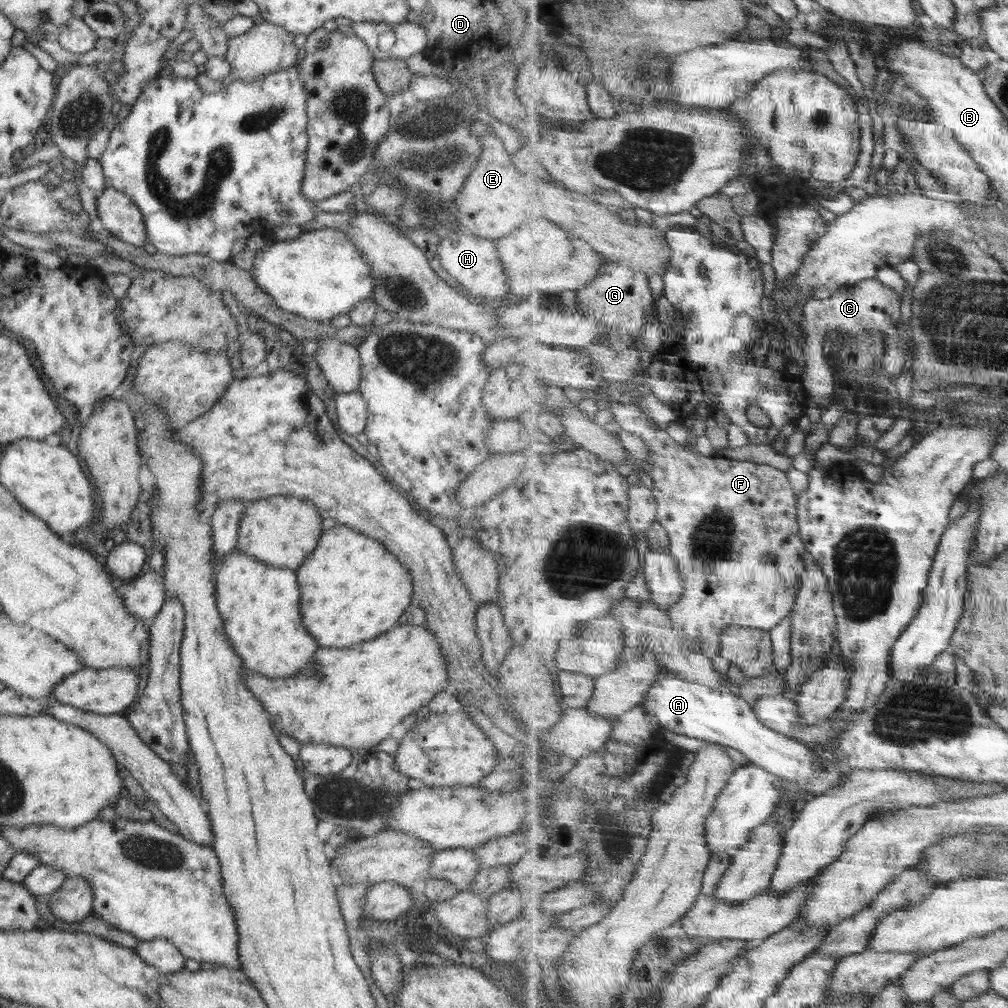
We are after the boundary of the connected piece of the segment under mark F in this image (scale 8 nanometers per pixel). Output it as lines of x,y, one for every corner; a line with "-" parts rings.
606,385
601,387
597,392
598,396
601,396
604,400
609,402
611,410
617,415
617,419
621,422
624,429
629,430
631,433
639,434
649,444
651,448
651,456
646,458
649,464
652,464
653,468
650,471
650,476
654,480
654,495
658,500
658,519
665,528
668,530
668,534
671,538
671,553
678,559
678,563
681,564
681,573
685,579
685,593
682,600
677,602
672,608
666,610
673,620
674,628
678,632
687,634
687,645
695,647
699,651
703,648
705,639
714,636
719,638
720,634
730,626
744,626
744,628
752,627
758,629
765,629
771,631
772,628
776,628
778,624
793,614
793,608
797,605
799,594
803,585
802,572
806,572
806,566
810,565
809,553
804,544
805,539
801,536
801,520
799,515
799,500
797,492
793,488
793,482
788,478
787,471
780,470
778,467
763,465
762,463
754,464
754,461
740,461
740,460
728,460
728,458
718,456
704,456
696,449
690,449
686,445
680,444
676,439
672,438
671,434
667,430
654,429
654,421
652,418
643,411
643,408
636,403
621,404
620,401
616,401
608,396
605,391

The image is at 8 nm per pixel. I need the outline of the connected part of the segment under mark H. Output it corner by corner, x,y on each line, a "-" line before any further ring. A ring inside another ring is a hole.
454,230
437,244
437,255
446,270
447,279
450,276
456,278
468,292
484,298
500,298
500,296
510,298
508,277
492,240
484,240
465,231

